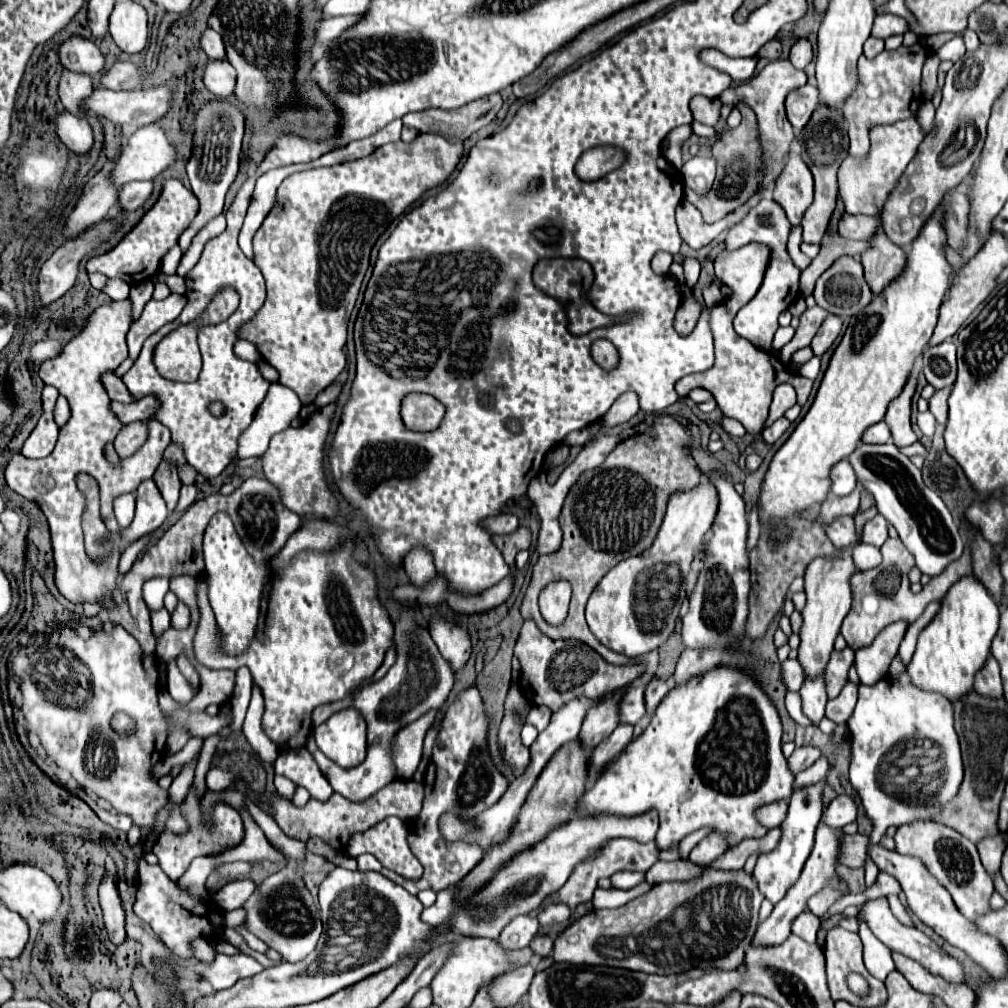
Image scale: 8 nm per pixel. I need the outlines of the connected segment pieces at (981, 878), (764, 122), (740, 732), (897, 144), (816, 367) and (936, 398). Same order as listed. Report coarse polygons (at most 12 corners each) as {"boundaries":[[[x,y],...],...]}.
{"boundaries":[[[939,822],[897,828],[967,920],[991,910],[977,846]],[[769,62],[755,78],[727,88],[722,104],[753,108],[765,138],[765,184],[785,166],[793,126],[785,96],[805,72]],[[747,674],[669,690],[577,800],[733,848],[795,776]],[[915,118],[873,126],[869,158],[845,158],[847,214],[881,216],[925,136]],[[820,358],[801,366],[801,376],[815,380],[820,372]],[[941,388],[929,400],[939,424],[947,422],[951,388]]]}

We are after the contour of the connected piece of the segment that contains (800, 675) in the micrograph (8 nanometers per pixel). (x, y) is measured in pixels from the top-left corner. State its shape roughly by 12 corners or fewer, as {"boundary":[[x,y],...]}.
{"boundary":[[797,658],[781,664],[785,684],[799,692],[805,672]]}

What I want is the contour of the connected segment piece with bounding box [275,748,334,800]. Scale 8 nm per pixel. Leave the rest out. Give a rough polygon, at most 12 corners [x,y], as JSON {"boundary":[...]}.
{"boundary":[[307,748],[283,750],[275,772],[311,798],[327,800],[334,793]]}

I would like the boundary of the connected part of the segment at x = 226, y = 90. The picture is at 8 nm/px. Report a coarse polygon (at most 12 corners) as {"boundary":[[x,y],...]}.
{"boundary":[[209,62],[203,82],[215,98],[235,92],[237,72],[229,62]]}

